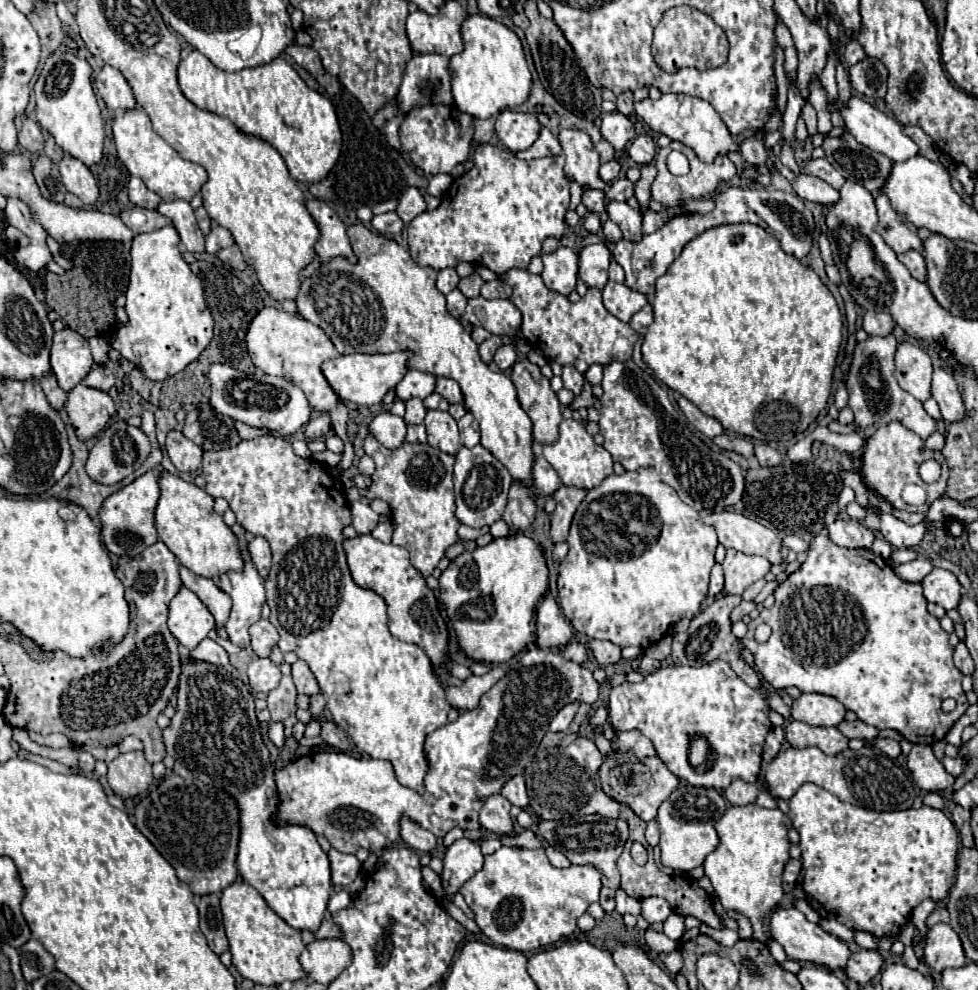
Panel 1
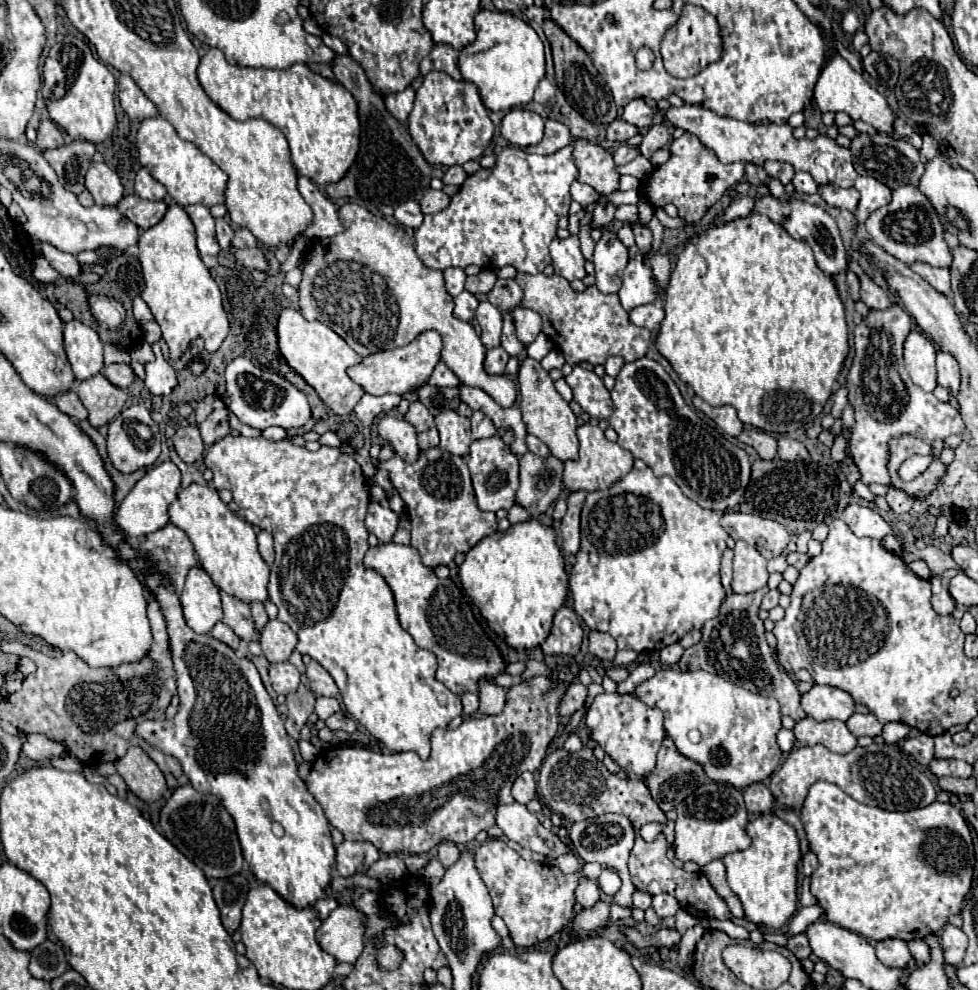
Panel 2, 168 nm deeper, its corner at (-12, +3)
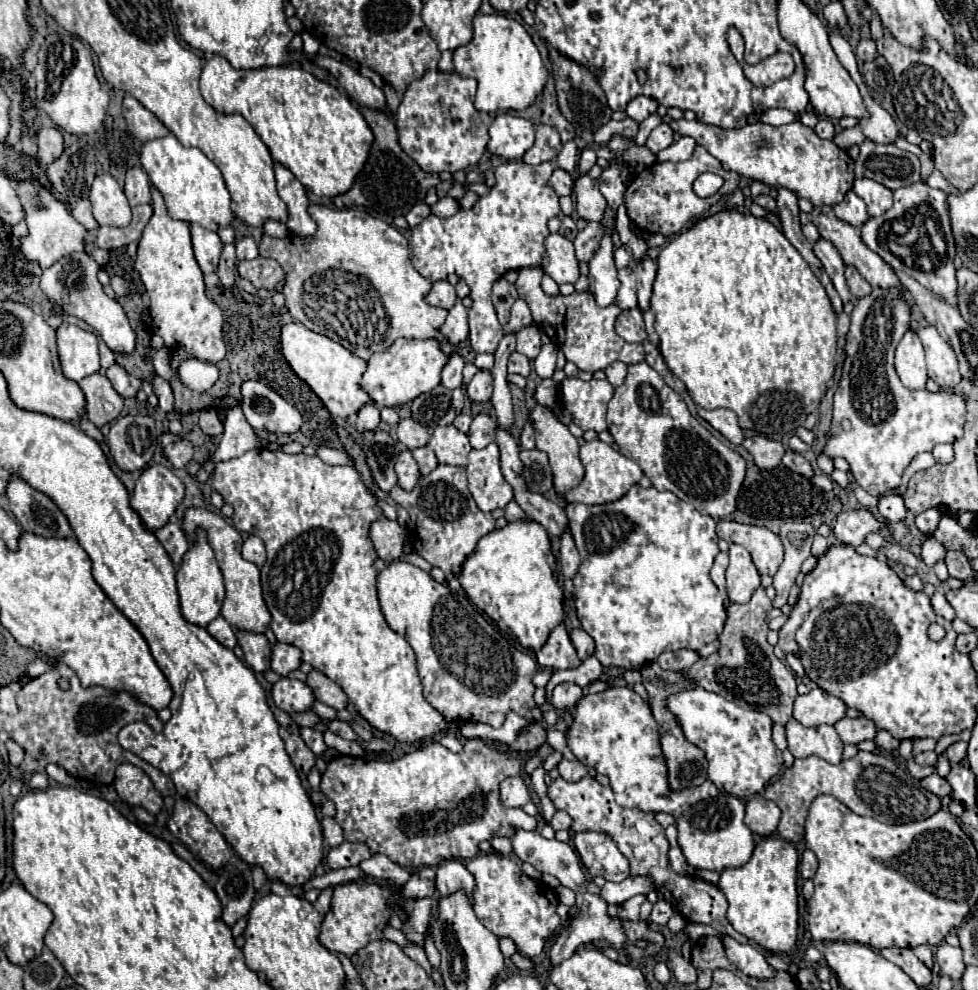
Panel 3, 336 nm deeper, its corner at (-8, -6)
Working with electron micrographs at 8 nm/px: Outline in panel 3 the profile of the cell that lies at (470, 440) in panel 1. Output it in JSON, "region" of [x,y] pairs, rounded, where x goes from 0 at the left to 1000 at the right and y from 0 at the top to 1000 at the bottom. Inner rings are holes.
{"region":[[[489,417],[481,429],[481,437],[479,437],[481,449],[485,454],[493,454],[499,447],[503,447],[505,445],[505,431],[507,429],[505,429],[505,423],[501,419]]]}

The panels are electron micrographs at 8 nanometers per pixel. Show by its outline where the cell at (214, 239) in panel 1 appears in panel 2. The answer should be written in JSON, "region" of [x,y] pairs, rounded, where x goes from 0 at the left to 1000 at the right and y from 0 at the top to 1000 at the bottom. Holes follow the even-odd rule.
{"region":[[[243,230],[239,236],[239,251],[262,251],[264,242],[260,240],[260,236],[252,230]]]}

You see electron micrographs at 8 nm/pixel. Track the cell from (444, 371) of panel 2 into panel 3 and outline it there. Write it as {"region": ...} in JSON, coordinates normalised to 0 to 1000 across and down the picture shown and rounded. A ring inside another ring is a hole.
{"region":[[[462,359],[456,367],[456,371],[452,373],[452,389],[456,393],[466,393],[472,391],[472,371],[474,371],[474,363],[472,359]]]}

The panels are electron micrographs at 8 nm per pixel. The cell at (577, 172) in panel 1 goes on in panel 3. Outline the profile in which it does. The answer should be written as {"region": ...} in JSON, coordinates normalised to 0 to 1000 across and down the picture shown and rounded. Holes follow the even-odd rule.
{"region":[[[595,175],[587,185],[589,197],[589,215],[601,223],[613,223],[620,211],[620,201],[611,193],[611,183],[601,175]]]}

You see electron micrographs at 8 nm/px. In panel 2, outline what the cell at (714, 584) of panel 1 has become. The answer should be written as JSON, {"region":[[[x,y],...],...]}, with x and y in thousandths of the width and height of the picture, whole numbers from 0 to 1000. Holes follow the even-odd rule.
{"region":[[[742,554],[740,560],[738,560],[736,582],[738,582],[738,590],[740,590],[740,594],[746,598],[746,588],[748,588],[748,556],[746,556],[746,554]]]}

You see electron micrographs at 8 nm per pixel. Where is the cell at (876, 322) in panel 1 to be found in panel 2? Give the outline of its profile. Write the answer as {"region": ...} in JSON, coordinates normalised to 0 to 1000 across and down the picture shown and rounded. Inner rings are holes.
{"region":[[[869,265],[869,273],[879,281],[879,303],[888,309],[888,311],[894,311],[894,313],[904,313],[906,309],[912,307],[910,299],[906,297],[906,293],[902,293],[883,273],[877,265]]]}

